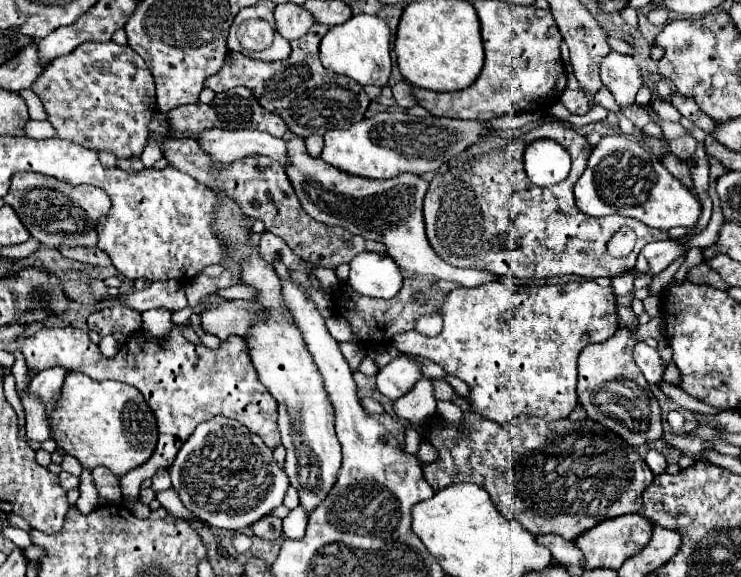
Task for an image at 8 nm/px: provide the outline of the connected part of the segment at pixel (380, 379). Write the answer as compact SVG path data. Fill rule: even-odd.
M400 355L380 369L376 377L376 387L384 397L394 401L404 397L420 379L422 379L422 369L416 357Z

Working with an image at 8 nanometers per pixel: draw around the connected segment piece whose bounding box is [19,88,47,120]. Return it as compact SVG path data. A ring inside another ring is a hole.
M28 88L21 90L19 92L19 94L23 97L28 106L30 118L33 120L46 120L47 115L46 112L44 111L42 102L40 101L38 96L33 91L30 90L31 89Z

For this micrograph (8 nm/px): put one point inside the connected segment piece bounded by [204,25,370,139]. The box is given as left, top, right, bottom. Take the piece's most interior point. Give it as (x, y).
(312, 100)

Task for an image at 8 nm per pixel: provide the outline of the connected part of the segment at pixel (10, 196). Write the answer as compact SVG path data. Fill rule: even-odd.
M16 173L10 181L10 191L4 197L4 203L10 205L24 227L46 247L94 247L98 245L96 219L108 213L110 199L92 185L68 185L58 179L44 177L40 173Z

